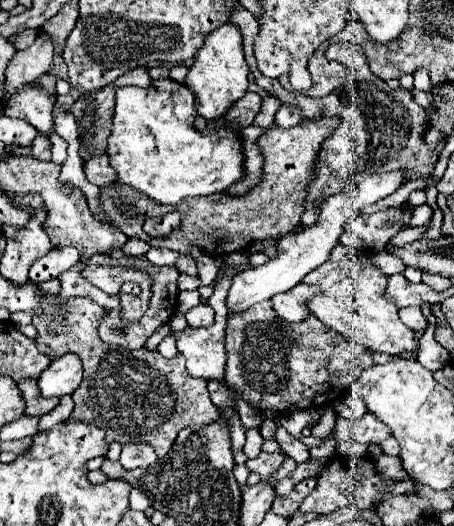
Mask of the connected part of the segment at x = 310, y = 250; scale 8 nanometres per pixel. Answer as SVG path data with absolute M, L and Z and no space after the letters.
M357 172L353 176L353 180L355 182L351 182L351 180L347 182L347 188L343 194L333 194L325 200L317 224L309 226L307 230L301 230L299 234L287 234L279 242L275 260L269 260L267 264L257 266L257 268L247 268L233 278L233 284L227 292L229 314L245 312L257 302L269 300L275 294L283 294L283 292L291 290L293 286L297 286L301 282L301 278L305 274L309 274L311 270L315 270L317 266L327 262L333 246L339 242L339 238L343 234L343 226L357 214L359 208L375 204L377 200L393 194L399 186L403 186L405 172L389 172L389 174L359 174Z

